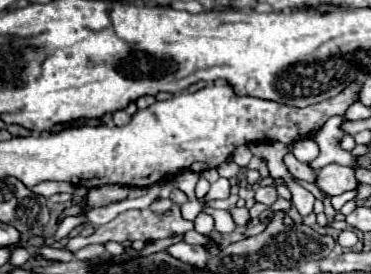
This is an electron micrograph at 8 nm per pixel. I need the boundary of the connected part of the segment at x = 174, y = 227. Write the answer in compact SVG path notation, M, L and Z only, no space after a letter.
M172 205L172 209L170 209L168 215L156 213L156 211L152 211L152 209L132 209L132 211L120 213L120 215L118 215L116 219L112 219L110 223L98 227L98 231L96 231L94 235L90 235L90 237L74 237L74 239L70 239L70 241L66 243L66 249L72 251L72 253L76 253L78 249L82 249L82 247L86 247L86 245L108 243L108 241L118 241L118 243L122 243L122 241L126 241L126 239L130 239L130 241L140 239L140 241L146 241L146 243L148 243L148 241L156 241L156 239L170 237L170 235L174 235L174 233L176 233L176 235L182 235L182 233L186 233L186 231L190 231L190 229L194 229L194 223L182 219L178 205Z

